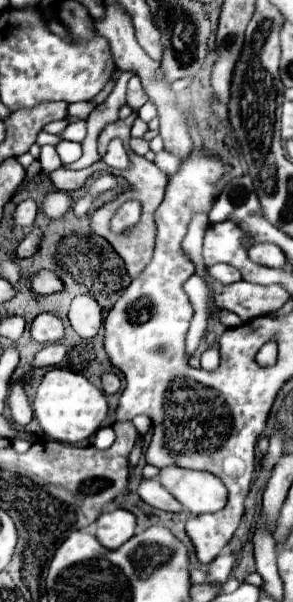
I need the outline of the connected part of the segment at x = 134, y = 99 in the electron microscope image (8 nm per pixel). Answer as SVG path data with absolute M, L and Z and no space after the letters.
M132 77L130 81L128 81L128 93L126 93L126 103L134 109L134 111L138 111L144 103L148 101L148 95L144 93L144 87L142 87L142 81L140 81L140 77Z

